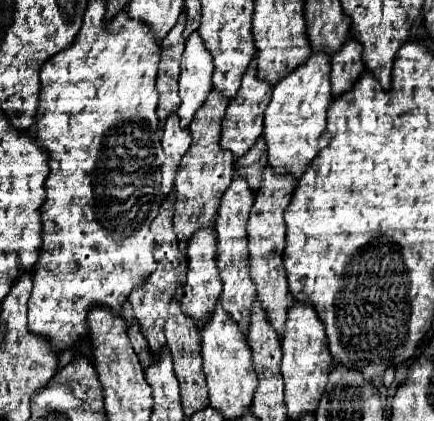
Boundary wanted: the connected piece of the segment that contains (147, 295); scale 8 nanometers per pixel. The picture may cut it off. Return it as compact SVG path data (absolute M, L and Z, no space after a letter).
M157 263L157 269L137 287L129 301L135 311L135 319L141 325L141 329L149 329L153 325L163 325L167 319L167 307L169 301L175 297L179 273L167 271L163 263Z

